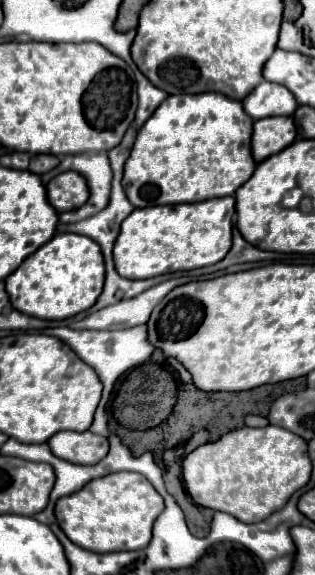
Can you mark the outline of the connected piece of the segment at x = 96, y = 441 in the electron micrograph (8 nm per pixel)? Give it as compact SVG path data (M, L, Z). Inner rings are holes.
M58 432L48 440L50 452L72 464L98 464L108 454L108 440L104 436L86 432Z

